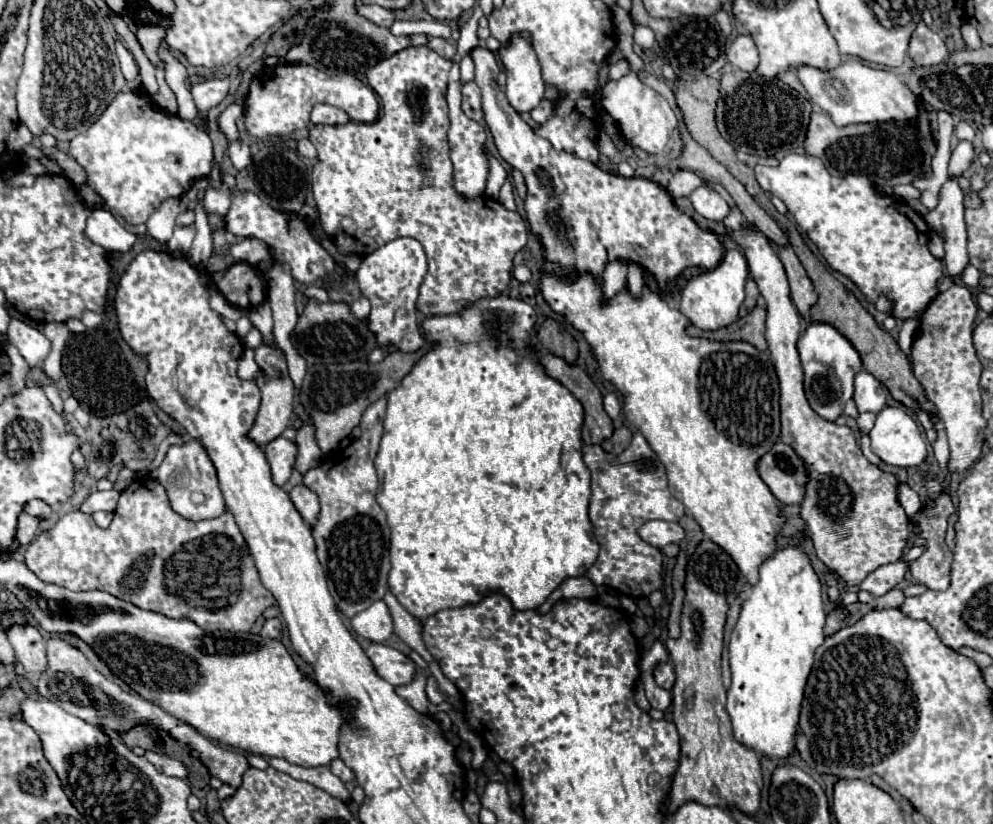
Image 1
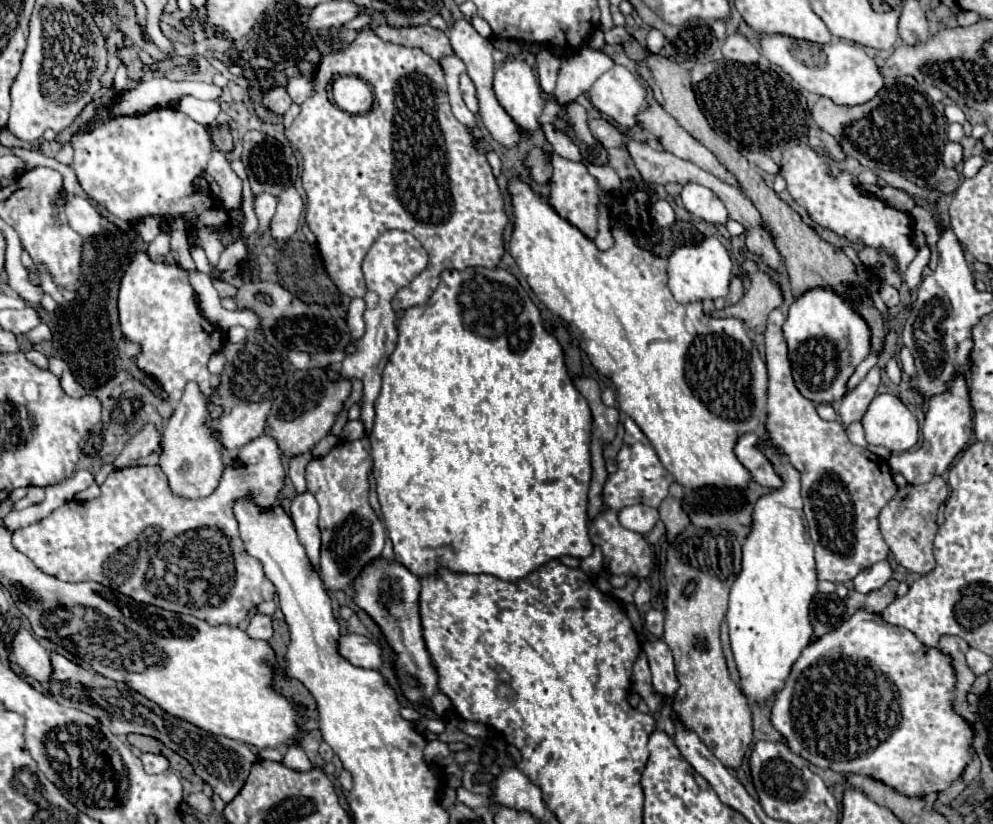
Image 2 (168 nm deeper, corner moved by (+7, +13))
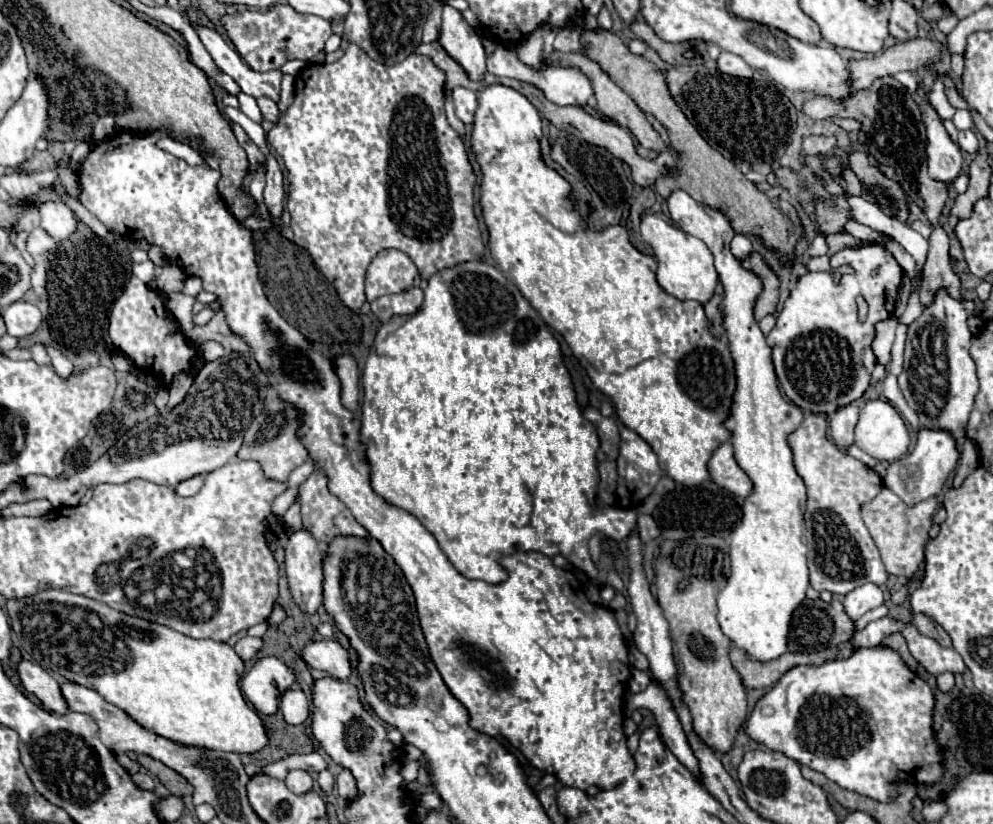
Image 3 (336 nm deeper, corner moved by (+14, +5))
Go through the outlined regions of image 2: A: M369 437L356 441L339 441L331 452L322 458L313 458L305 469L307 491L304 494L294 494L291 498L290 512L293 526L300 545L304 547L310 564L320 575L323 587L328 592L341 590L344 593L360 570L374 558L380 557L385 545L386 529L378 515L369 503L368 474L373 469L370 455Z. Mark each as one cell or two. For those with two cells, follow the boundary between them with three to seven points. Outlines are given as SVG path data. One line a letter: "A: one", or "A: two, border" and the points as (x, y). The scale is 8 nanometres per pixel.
A: two, border (307, 490), (318, 505), (318, 527), (320, 531), (319, 573)

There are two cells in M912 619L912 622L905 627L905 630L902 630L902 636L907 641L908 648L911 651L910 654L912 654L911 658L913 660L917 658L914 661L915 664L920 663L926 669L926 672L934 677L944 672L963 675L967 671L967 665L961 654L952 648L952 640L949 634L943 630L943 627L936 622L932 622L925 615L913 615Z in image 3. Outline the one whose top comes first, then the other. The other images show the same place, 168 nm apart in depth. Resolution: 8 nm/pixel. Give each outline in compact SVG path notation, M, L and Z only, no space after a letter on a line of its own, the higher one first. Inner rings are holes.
M913 615L912 622L914 626L922 635L928 638L933 638L942 647L952 647L952 640L943 630L942 626L939 626L936 622L932 622L928 616L925 615Z
M913 623L902 630L902 636L907 641L911 658L917 658L915 664L920 663L932 676L937 677L944 672L963 675L967 671L967 665L957 650L942 647L933 638L922 635Z

